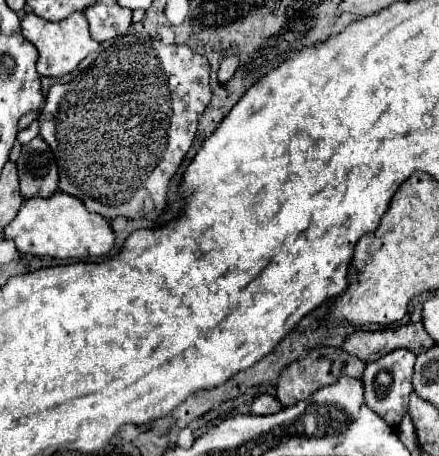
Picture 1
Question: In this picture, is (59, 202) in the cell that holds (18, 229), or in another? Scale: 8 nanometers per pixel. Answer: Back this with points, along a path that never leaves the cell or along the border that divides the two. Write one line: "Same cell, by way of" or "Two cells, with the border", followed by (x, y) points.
Same cell, by way of (17, 227), (43, 211)

